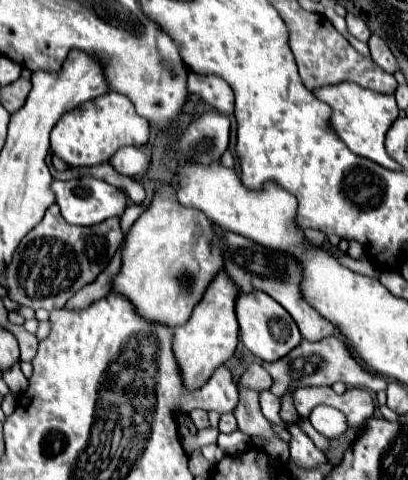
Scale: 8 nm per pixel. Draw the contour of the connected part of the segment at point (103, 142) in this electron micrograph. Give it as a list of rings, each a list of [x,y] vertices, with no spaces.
[[[107,92],[95,100],[65,112],[51,132],[51,150],[71,168],[95,166],[107,162],[121,146],[137,146],[149,142],[149,120],[135,112],[131,100],[117,92]]]

